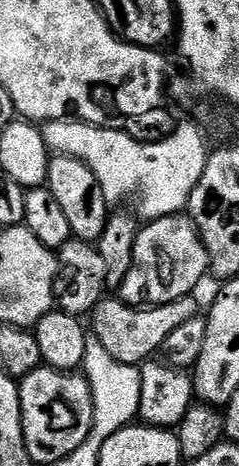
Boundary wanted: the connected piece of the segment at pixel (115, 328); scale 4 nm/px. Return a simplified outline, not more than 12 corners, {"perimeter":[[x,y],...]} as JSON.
{"perimeter":[[113,295],[91,310],[92,336],[140,366],[198,316],[196,296],[134,307]]}

